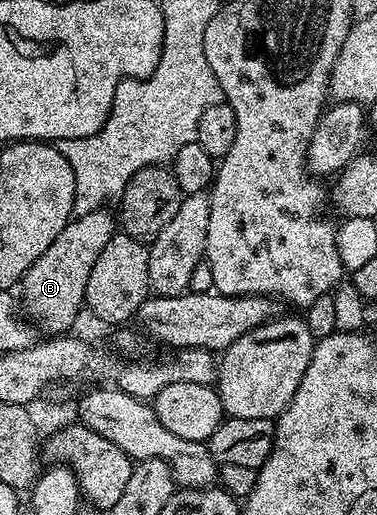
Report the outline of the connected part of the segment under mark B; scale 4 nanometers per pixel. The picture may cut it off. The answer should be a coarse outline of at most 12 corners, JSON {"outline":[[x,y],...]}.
{"outline":[[99,209],[71,218],[22,277],[21,306],[58,337],[116,231]]}

